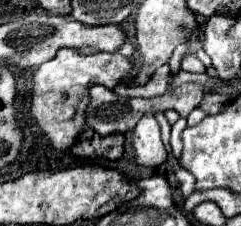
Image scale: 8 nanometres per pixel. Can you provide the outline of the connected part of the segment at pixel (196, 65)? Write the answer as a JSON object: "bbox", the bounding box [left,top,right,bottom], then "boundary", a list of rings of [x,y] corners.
{"bbox":[181,54,206,74],"boundary":[[[193,54],[186,55],[181,61],[181,69],[189,73],[201,74],[206,71],[206,67]]]}

